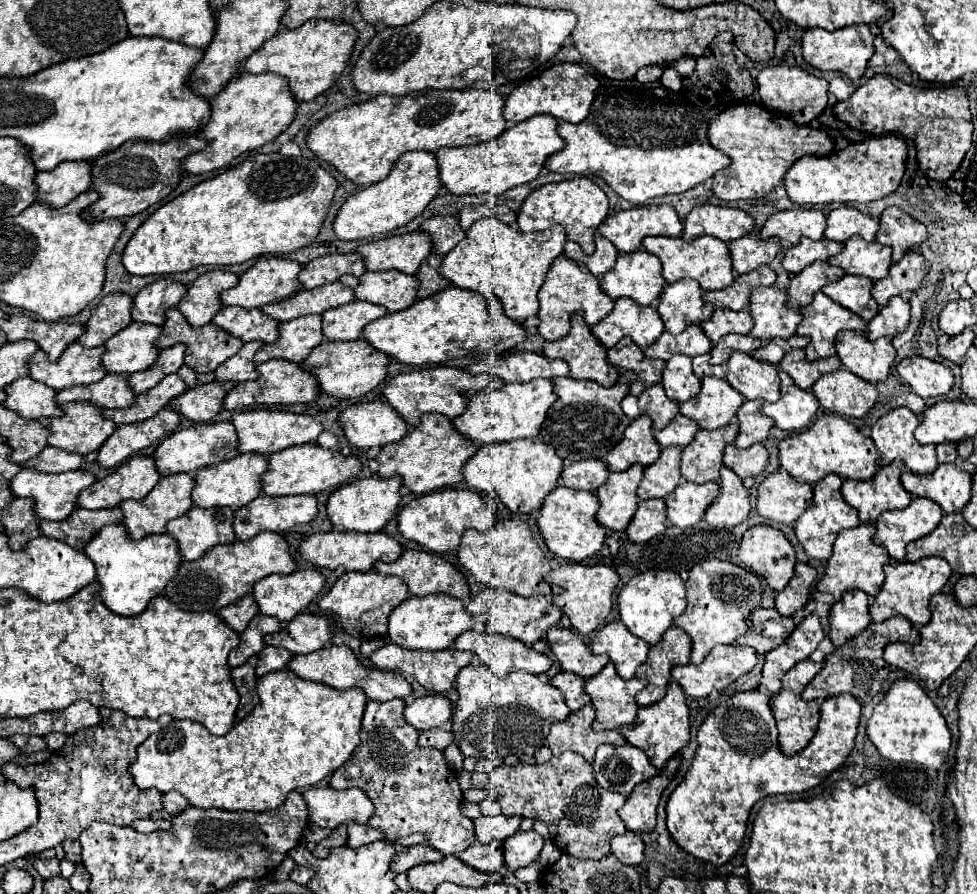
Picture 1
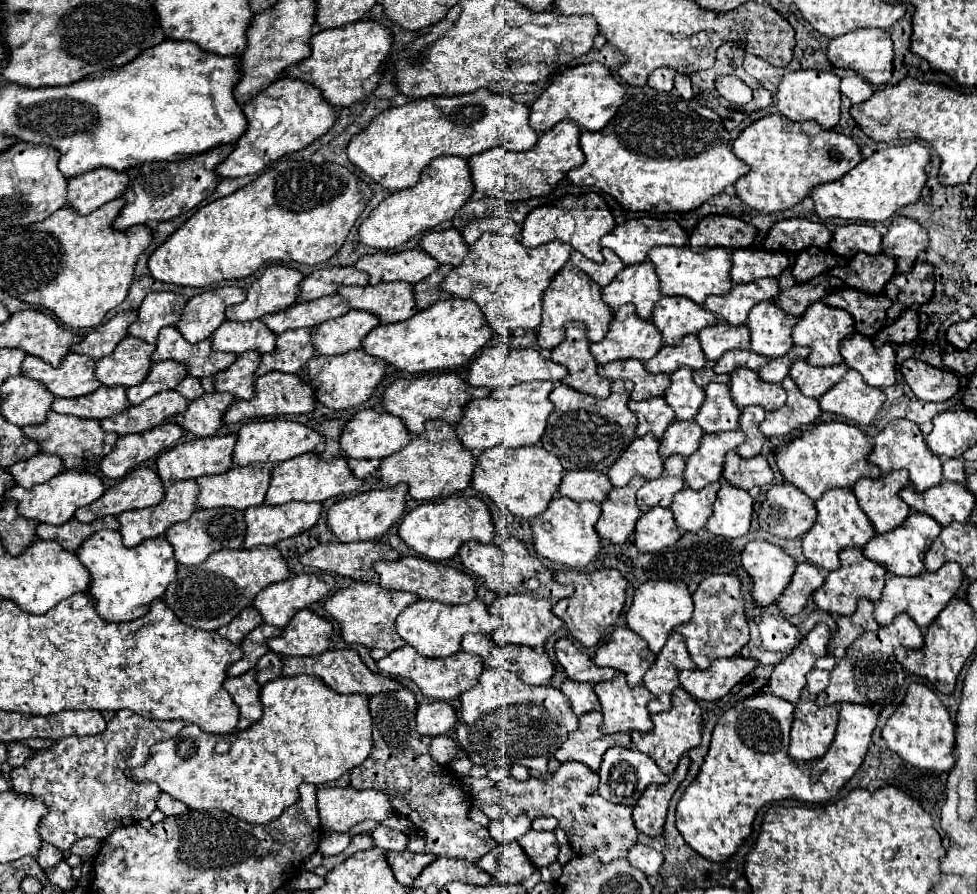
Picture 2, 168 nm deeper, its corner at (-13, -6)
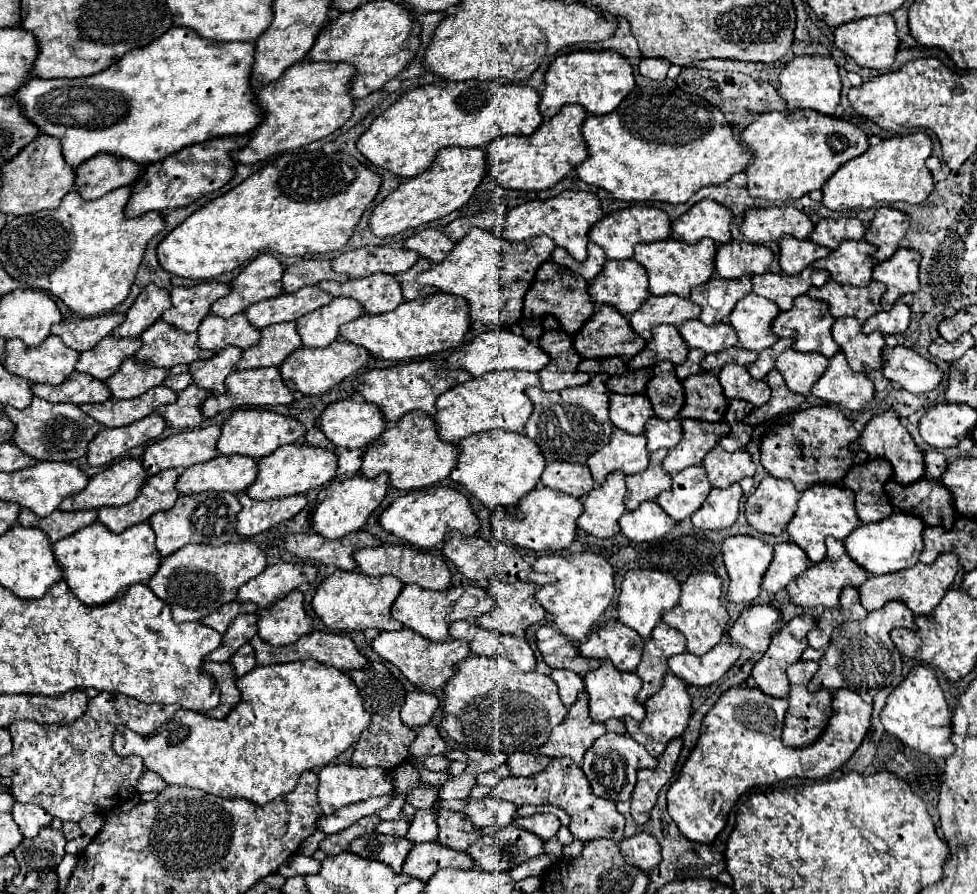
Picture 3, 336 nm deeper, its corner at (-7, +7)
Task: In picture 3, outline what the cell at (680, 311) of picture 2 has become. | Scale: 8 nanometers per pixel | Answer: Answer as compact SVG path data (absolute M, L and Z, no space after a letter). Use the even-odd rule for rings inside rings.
M673 293L665 295L665 297L649 295L645 299L645 303L631 315L629 323L637 335L641 335L641 337L645 337L645 341L649 341L653 325L669 323L669 325L677 327L689 319L697 319L699 313L701 313L699 305L695 305L689 299L673 297Z

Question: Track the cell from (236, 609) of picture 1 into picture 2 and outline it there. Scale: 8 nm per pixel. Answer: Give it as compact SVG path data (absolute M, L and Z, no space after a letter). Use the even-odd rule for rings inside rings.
M249 606L249 608L243 610L239 616L235 616L227 626L219 628L217 634L223 636L223 638L227 638L227 640L233 642L233 644L239 644L239 642L243 640L243 636L249 634L251 630L255 630L261 622L263 622L261 614L259 614L253 606Z

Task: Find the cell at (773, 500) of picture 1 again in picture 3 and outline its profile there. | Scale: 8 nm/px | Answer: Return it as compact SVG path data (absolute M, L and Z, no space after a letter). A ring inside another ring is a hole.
M765 475L745 501L745 517L765 535L781 535L797 511L799 495L791 481Z

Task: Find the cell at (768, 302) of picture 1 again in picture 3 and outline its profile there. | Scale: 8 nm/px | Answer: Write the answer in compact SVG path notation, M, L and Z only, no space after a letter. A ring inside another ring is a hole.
M749 293L743 297L729 321L739 337L739 347L761 353L767 347L773 347L777 343L777 335L773 333L773 321L779 315L777 305L765 297L757 297L755 293Z

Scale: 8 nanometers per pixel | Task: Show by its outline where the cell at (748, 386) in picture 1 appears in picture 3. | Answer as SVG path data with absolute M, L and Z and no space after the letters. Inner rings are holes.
M729 363L719 371L719 381L727 399L743 399L753 407L761 407L771 397L767 381L753 379L745 367L735 363Z

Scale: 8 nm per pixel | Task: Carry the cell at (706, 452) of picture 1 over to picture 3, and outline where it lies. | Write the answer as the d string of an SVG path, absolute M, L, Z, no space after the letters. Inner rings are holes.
M683 419L683 437L677 447L663 459L663 469L675 475L691 465L701 465L703 457L717 445L717 441L729 433L729 423L723 421L699 421Z

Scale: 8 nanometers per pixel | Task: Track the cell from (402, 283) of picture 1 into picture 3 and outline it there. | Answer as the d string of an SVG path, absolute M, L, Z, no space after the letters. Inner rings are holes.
M373 273L363 279L347 279L345 283L321 281L319 287L335 297L357 299L365 313L379 315L397 309L403 303L401 287L393 275Z

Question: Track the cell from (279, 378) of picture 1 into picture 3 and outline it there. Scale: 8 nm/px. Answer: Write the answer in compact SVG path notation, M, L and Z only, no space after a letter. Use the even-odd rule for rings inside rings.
M257 367L257 369L241 369L233 371L227 381L227 395L211 395L203 403L203 415L215 417L217 413L231 409L231 407L247 407L247 405L287 405L293 403L293 391L283 383L279 367Z

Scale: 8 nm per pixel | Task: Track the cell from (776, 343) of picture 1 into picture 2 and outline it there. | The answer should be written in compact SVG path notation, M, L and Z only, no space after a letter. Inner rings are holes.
M789 356L769 360L769 362L759 370L759 378L761 378L763 382L769 382L769 384L781 384L781 380L787 376L791 364L793 364L793 360L791 360Z

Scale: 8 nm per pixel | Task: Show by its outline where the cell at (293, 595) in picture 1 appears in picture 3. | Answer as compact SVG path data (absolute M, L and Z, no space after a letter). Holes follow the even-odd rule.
M277 563L267 567L261 575L247 581L239 593L237 601L253 601L259 609L267 609L277 599L297 589L303 583L313 583L317 577L317 567L311 563Z

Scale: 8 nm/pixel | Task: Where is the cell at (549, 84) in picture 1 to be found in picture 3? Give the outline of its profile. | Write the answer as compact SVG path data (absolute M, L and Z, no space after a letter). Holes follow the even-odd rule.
M579 49L567 55L559 55L545 73L545 89L541 91L539 111L543 119L551 119L563 105L577 103L583 105L591 115L611 113L635 87L633 67L615 51L589 51Z

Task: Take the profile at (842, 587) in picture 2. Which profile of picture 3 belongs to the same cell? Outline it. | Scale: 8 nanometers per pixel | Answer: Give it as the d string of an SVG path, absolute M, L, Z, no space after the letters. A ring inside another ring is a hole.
M827 537L827 557L821 561L821 563L815 563L815 565L809 565L809 569L805 573L801 573L799 577L795 577L787 589L789 589L789 595L791 595L791 601L795 605L801 605L801 607L817 607L817 605L823 605L827 609L833 609L839 605L839 595L841 595L841 589L851 585L851 587L859 587L865 579L867 579L867 571L861 569L861 565L857 565L847 553L845 553L845 545L833 537Z

